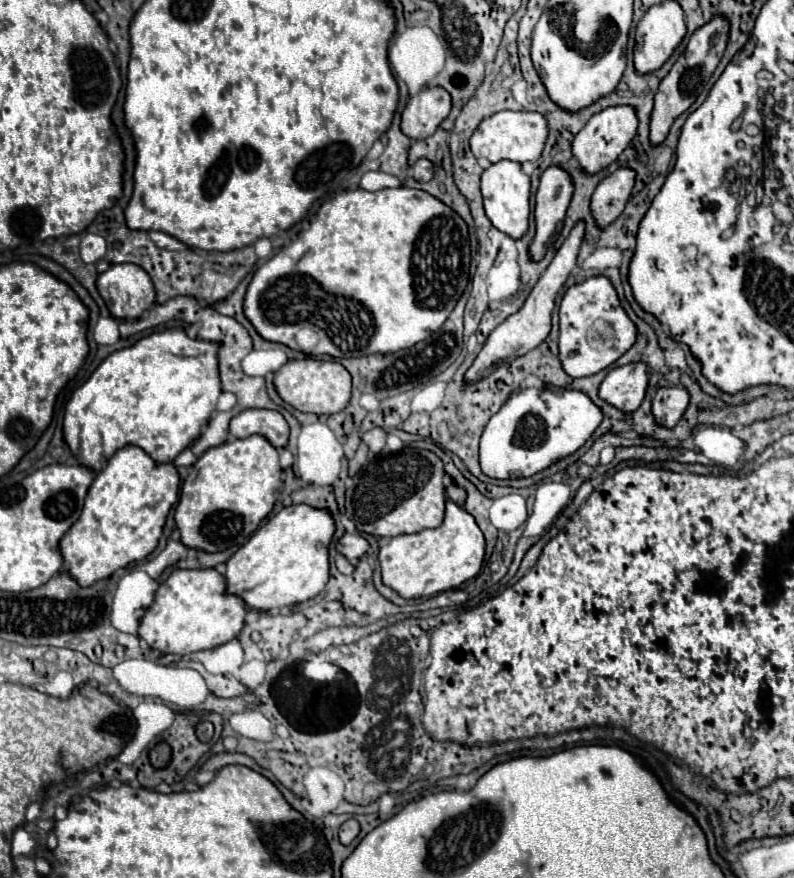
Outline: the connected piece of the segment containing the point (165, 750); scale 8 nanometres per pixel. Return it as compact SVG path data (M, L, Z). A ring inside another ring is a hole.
M166 742L156 744L156 748L152 748L150 754L154 754L152 760L156 762L156 764L154 764L156 768L164 768L164 766L170 762L170 746L168 746Z

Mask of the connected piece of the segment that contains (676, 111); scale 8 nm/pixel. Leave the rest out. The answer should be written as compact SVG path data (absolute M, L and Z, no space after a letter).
M714 16L710 22L706 22L692 34L682 58L674 62L668 76L660 82L658 94L654 98L654 110L650 116L650 142L652 144L660 144L668 136L672 122L694 104L696 96L702 92L704 84L708 82L708 78L712 76L712 72L716 70L724 54L724 48L728 44L728 32L730 32L730 22L724 16Z

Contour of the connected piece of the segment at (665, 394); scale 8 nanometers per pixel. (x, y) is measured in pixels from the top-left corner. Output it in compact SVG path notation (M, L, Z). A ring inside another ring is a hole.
M668 386L668 388L658 388L654 400L652 400L652 414L658 420L658 424L672 428L688 408L690 394L684 386Z

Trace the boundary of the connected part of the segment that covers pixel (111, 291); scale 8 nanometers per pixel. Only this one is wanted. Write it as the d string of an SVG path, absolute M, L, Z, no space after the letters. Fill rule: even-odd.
M112 264L106 272L98 276L98 292L104 298L110 314L120 320L136 320L154 304L154 286L150 276L136 264Z

